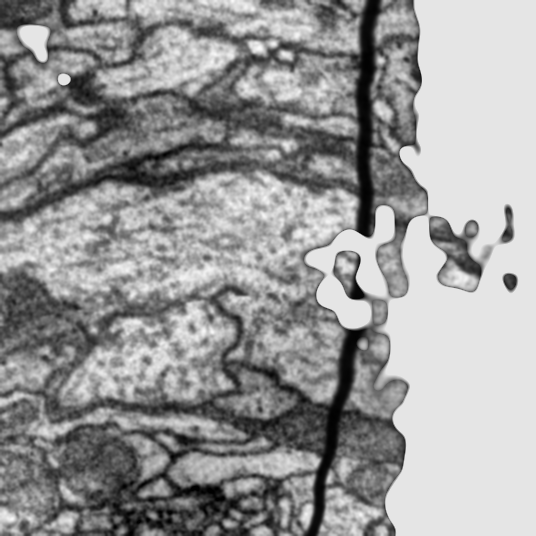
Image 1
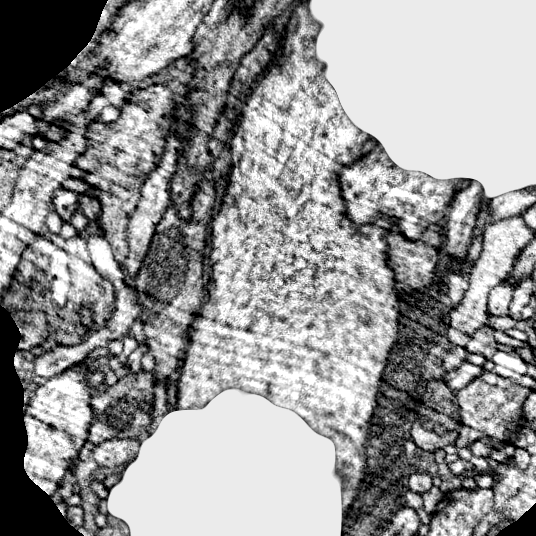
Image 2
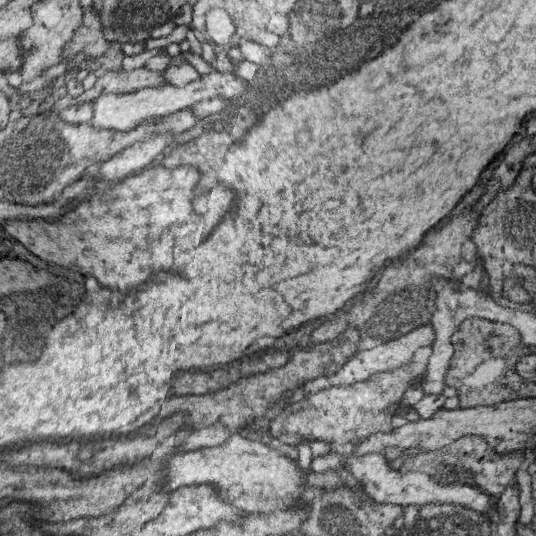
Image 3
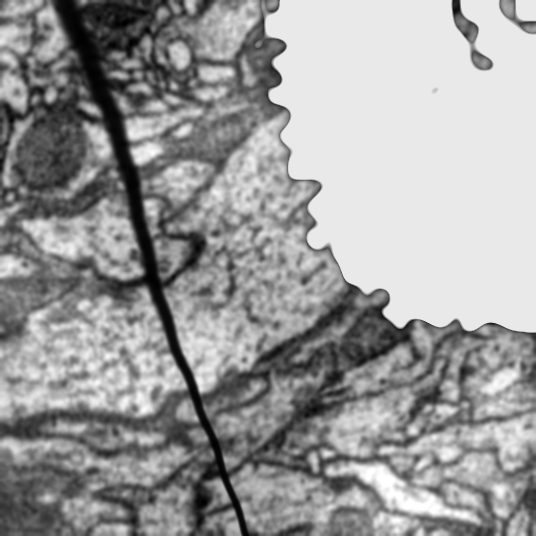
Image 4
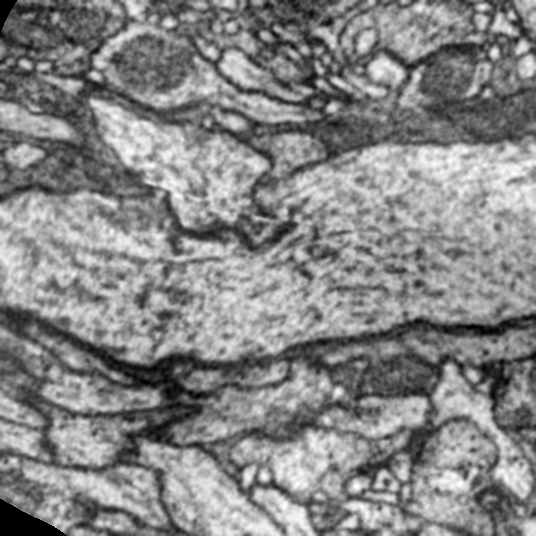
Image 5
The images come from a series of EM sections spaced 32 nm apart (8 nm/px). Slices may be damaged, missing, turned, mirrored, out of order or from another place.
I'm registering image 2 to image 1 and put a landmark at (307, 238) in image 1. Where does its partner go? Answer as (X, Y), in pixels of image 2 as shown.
(268, 214)

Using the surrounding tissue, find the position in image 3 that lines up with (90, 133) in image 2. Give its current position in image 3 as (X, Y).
(350, 446)

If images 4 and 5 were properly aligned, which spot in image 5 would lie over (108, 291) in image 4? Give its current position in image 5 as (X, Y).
(166, 228)

